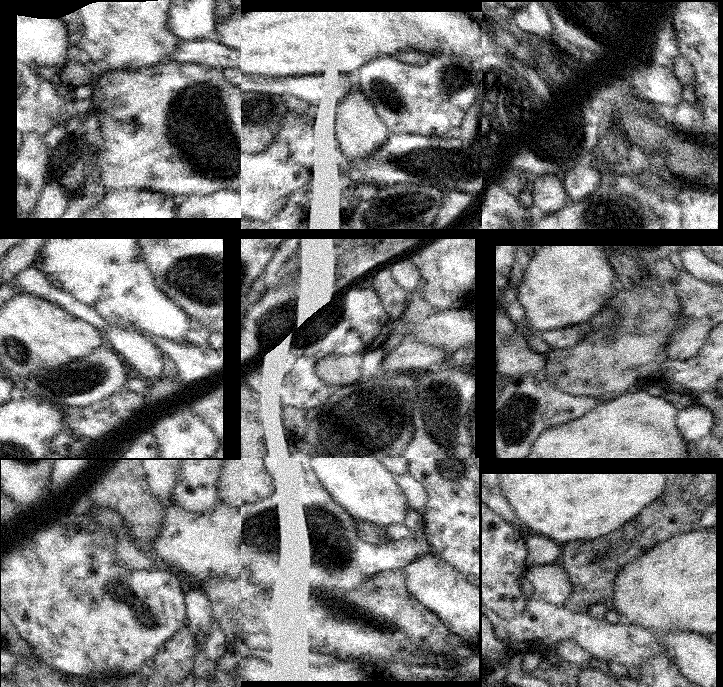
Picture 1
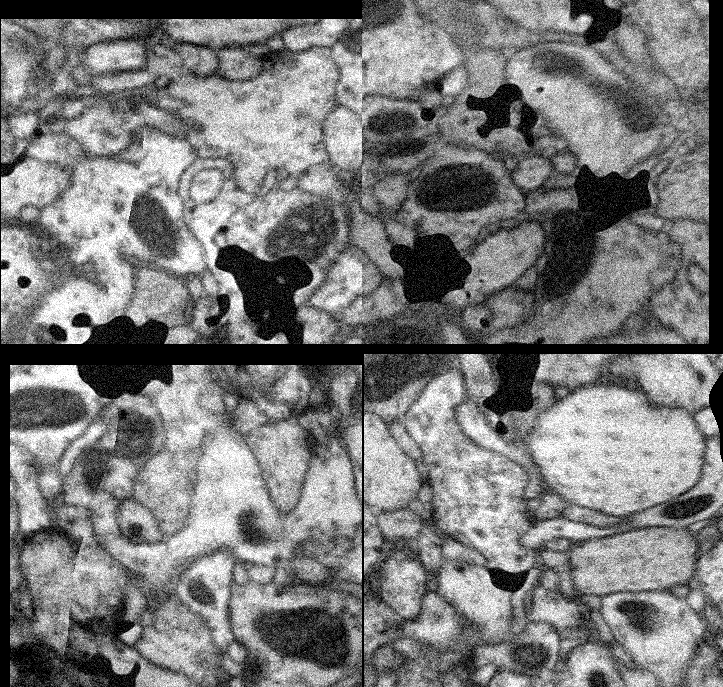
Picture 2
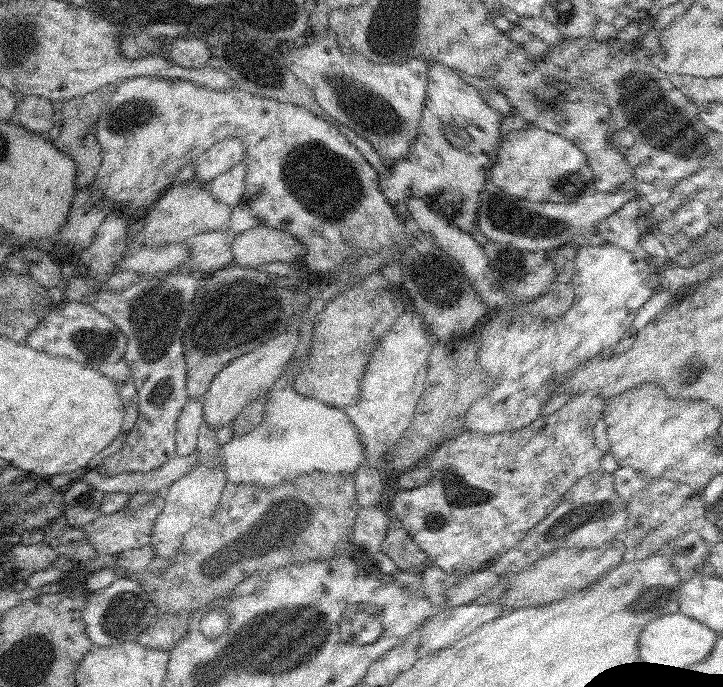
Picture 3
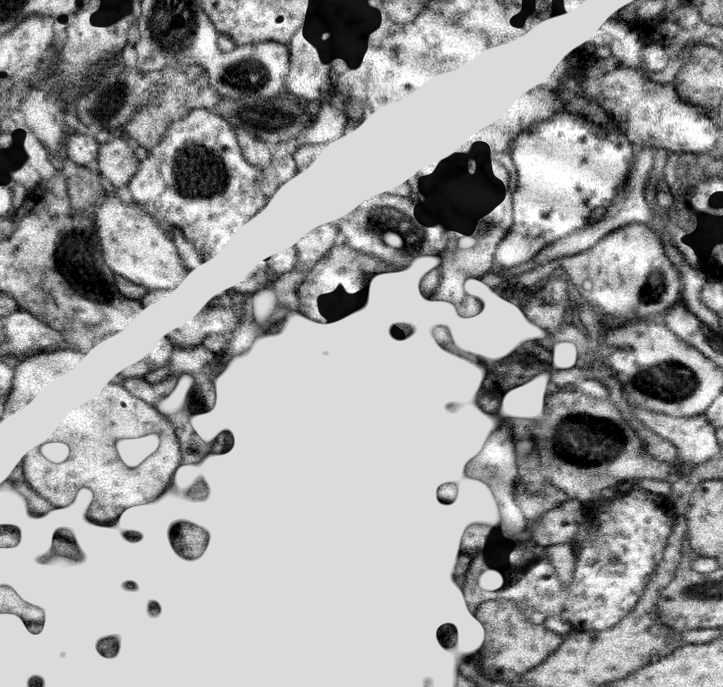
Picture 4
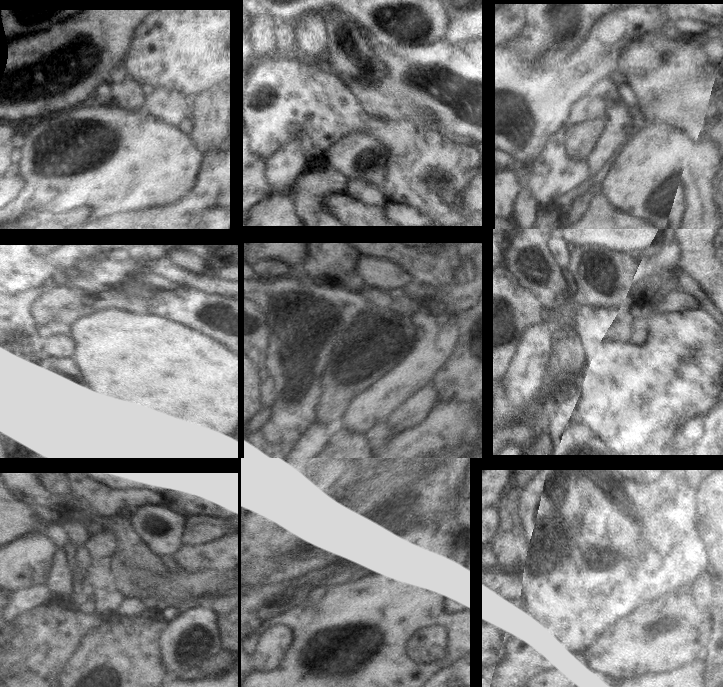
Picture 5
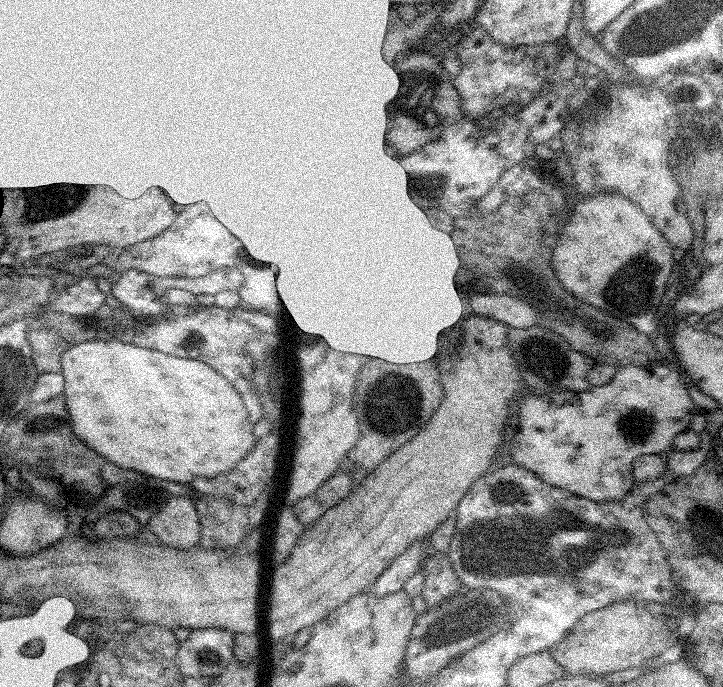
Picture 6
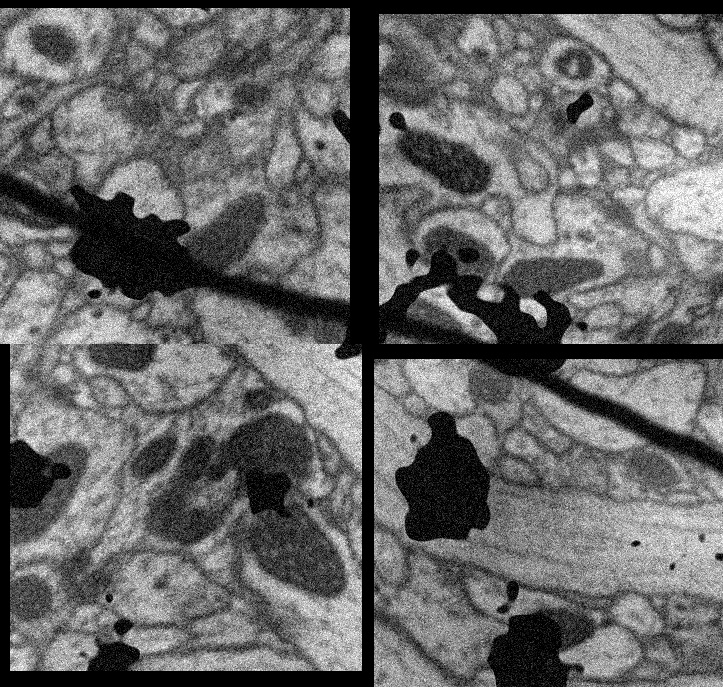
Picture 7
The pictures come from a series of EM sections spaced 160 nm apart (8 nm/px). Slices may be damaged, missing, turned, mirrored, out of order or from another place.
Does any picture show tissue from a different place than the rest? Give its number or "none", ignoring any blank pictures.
none

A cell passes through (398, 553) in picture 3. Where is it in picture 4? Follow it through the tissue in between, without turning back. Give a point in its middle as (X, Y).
(501, 642)

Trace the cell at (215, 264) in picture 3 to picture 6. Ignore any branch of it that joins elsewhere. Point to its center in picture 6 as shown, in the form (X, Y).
(197, 243)

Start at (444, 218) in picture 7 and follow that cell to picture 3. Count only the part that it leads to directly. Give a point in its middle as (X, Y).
(222, 157)

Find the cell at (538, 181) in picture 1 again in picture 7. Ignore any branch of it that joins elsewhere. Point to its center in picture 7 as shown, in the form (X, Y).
(650, 154)

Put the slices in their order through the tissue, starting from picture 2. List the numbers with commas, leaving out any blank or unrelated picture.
2, 4, 1, 3, 5, 6, 7

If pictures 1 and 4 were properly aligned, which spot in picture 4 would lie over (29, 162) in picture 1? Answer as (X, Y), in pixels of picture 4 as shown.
(646, 96)

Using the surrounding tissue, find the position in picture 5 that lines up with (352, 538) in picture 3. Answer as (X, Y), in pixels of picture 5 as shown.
(456, 517)

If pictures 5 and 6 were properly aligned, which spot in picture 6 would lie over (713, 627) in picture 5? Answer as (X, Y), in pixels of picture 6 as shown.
(694, 616)

